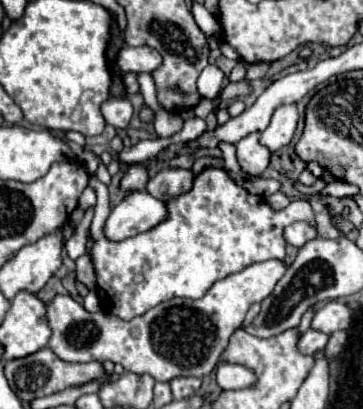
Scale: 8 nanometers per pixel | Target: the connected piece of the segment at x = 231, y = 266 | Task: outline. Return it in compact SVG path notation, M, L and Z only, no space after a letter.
M205 168L195 176L189 192L165 200L167 218L163 222L123 242L107 242L103 238L103 222L109 216L109 190L95 174L89 176L89 186L97 194L91 222L97 292L103 310L123 320L141 316L149 308L177 296L201 298L217 280L255 262L283 260L283 228L299 220L315 224L307 200L293 200L287 208L273 210L263 196L237 186L223 168Z

